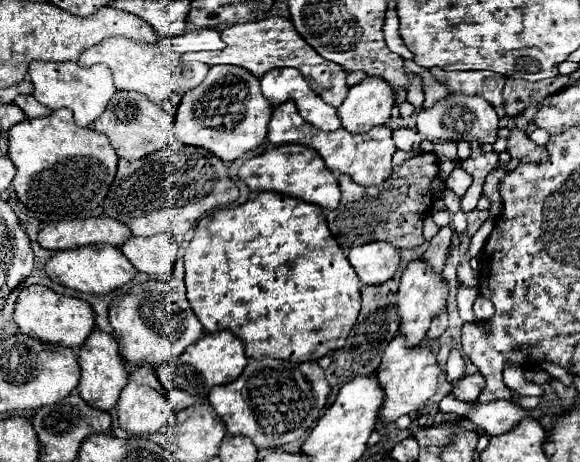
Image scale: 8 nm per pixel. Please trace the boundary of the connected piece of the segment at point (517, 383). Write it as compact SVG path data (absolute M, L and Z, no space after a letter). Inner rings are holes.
M507 362L503 368L503 378L505 378L505 386L521 396L541 396L541 386L531 384L525 380L525 370L519 364L511 364Z

